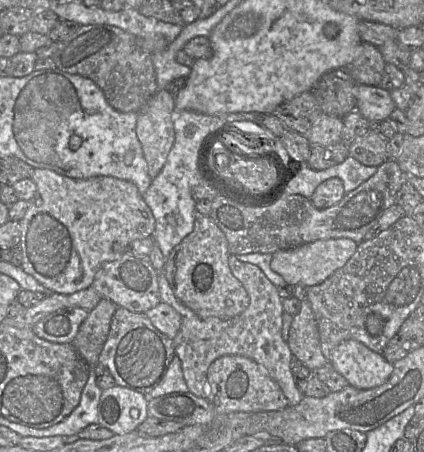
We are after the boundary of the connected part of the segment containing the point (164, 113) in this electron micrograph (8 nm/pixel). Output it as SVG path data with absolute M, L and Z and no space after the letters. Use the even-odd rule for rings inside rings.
M158 90L138 111L136 135L152 179L163 168L174 144L174 111L175 99L167 90Z

